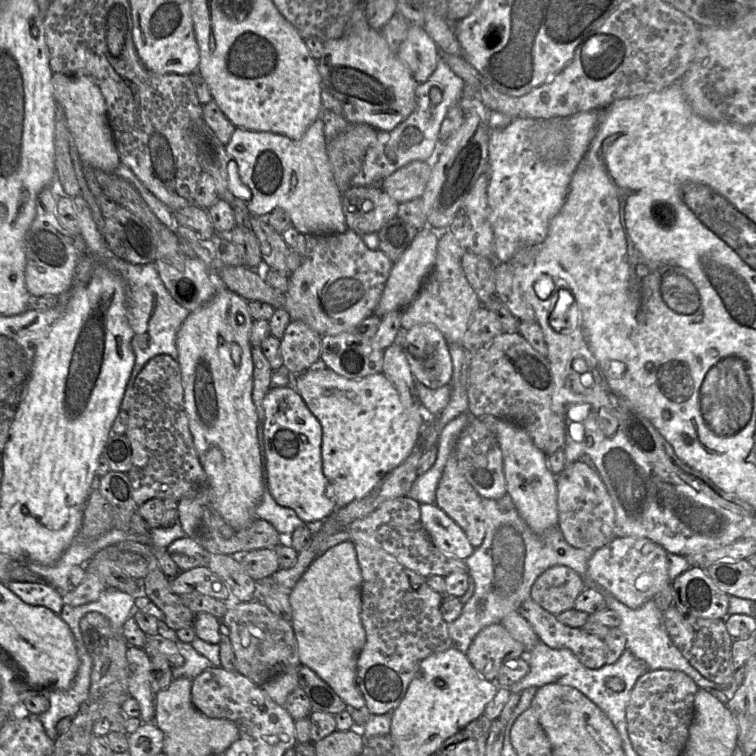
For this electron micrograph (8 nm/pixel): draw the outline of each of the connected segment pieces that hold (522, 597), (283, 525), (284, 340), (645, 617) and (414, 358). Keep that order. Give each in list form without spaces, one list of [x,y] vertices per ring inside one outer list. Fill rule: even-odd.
[[[507,493],[502,498],[496,499],[496,500],[495,499],[482,498],[482,505],[483,505],[483,509],[484,509],[484,519],[485,519],[485,537],[484,537],[482,544],[479,547],[475,548],[473,553],[471,554],[471,556],[469,556],[465,560],[465,564],[467,566],[469,576],[474,581],[475,590],[474,590],[474,593],[471,596],[471,598],[466,603],[464,603],[460,616],[456,620],[448,623],[448,632],[449,632],[449,636],[450,636],[450,639],[451,639],[452,647],[456,648],[457,650],[459,650],[460,652],[465,653],[465,654],[466,654],[470,644],[472,643],[473,639],[475,638],[475,636],[483,628],[485,628],[485,627],[487,627],[491,624],[501,623],[502,619],[507,614],[509,614],[510,612],[513,612],[513,611],[518,611],[522,602],[525,601],[526,599],[530,598],[531,587],[532,587],[533,583],[535,582],[535,580],[537,579],[537,577],[540,574],[542,574],[545,570],[547,570],[548,568],[556,566],[556,565],[564,565],[564,566],[567,566],[569,568],[572,568],[586,582],[586,587],[592,586],[591,583],[588,580],[587,567],[588,567],[589,559],[591,558],[591,556],[596,551],[596,550],[579,549],[579,548],[575,548],[575,547],[569,545],[566,542],[566,540],[565,540],[565,538],[564,538],[564,536],[563,536],[563,534],[562,534],[558,525],[555,525],[555,526],[548,528],[547,530],[545,530],[541,534],[534,533],[528,527],[528,525],[525,523],[525,521],[520,517],[514,503],[512,501],[512,498]]]
[[[258,420],[258,442],[262,462],[264,491],[260,502],[256,507],[255,515],[259,519],[271,523],[284,540],[287,540],[289,535],[291,535],[297,528],[304,525],[306,525],[312,534],[315,535],[322,528],[324,520],[304,523],[293,509],[279,505],[270,493],[267,458],[264,445],[264,423],[265,420]]]
[[[300,320],[288,324],[281,338],[283,365],[299,375],[320,364],[322,336]]]
[[[602,591],[607,608],[617,612],[621,617],[620,629],[626,637],[626,649],[629,649],[635,657],[644,661],[649,670],[674,670],[687,674],[700,689],[718,689],[722,691],[729,700],[733,698],[739,687],[731,686],[722,689],[719,685],[702,676],[687,660],[680,650],[674,645],[669,637],[663,618],[663,612],[658,609],[653,599],[646,602],[638,609],[631,609],[613,595]]]
[[[432,324],[401,329],[395,343],[402,347],[414,379],[430,389],[449,385],[453,363],[449,344]]]

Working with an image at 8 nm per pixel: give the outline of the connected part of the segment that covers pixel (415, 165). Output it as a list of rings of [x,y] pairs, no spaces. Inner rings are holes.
[[[412,161],[381,181],[381,188],[398,203],[421,198],[430,179],[426,161]]]

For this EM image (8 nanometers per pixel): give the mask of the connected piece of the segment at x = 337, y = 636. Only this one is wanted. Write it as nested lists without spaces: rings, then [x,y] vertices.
[[[346,540],[318,555],[291,589],[289,600],[300,663],[311,668],[347,705],[363,708],[366,701],[357,685],[357,659],[365,645],[366,632],[361,621],[362,574],[354,543]]]

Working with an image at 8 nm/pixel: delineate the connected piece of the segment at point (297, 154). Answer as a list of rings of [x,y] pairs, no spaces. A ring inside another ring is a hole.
[[[318,118],[315,122],[313,122],[305,131],[303,136],[298,140],[292,140],[289,137],[277,134],[274,132],[268,131],[254,131],[241,127],[235,128],[228,144],[226,145],[226,153],[229,156],[230,160],[233,160],[237,164],[239,178],[243,184],[245,184],[251,191],[252,197],[250,201],[247,203],[247,208],[251,215],[254,216],[267,216],[276,208],[280,208],[286,211],[291,219],[292,225],[295,229],[302,234],[335,234],[335,233],[343,233],[347,231],[347,223],[343,212],[342,206],[342,192],[337,187],[333,173],[331,170],[327,150],[326,150],[326,138],[324,134],[324,123],[321,118]]]

